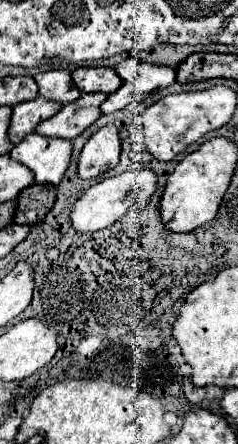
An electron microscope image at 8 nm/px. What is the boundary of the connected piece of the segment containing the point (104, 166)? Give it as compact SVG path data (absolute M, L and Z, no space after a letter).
M115 125L99 129L81 151L79 157L79 177L91 179L101 173L111 171L119 163L121 153L121 137Z

